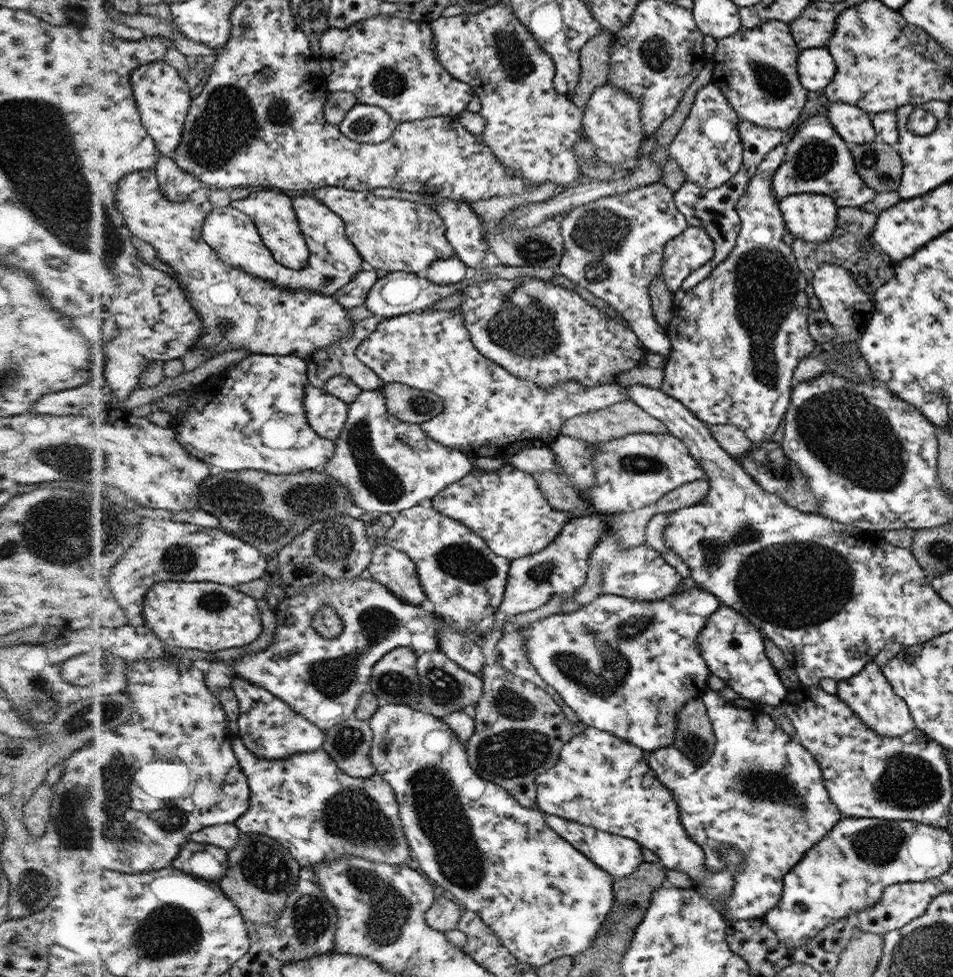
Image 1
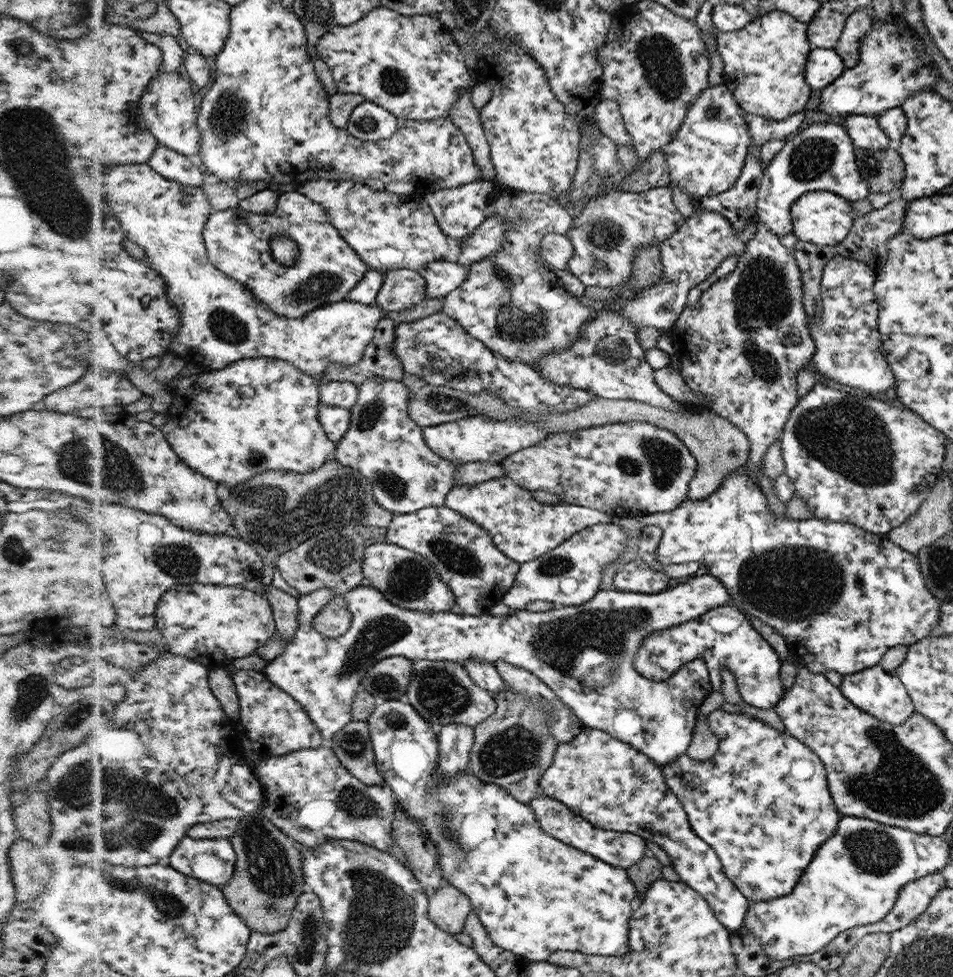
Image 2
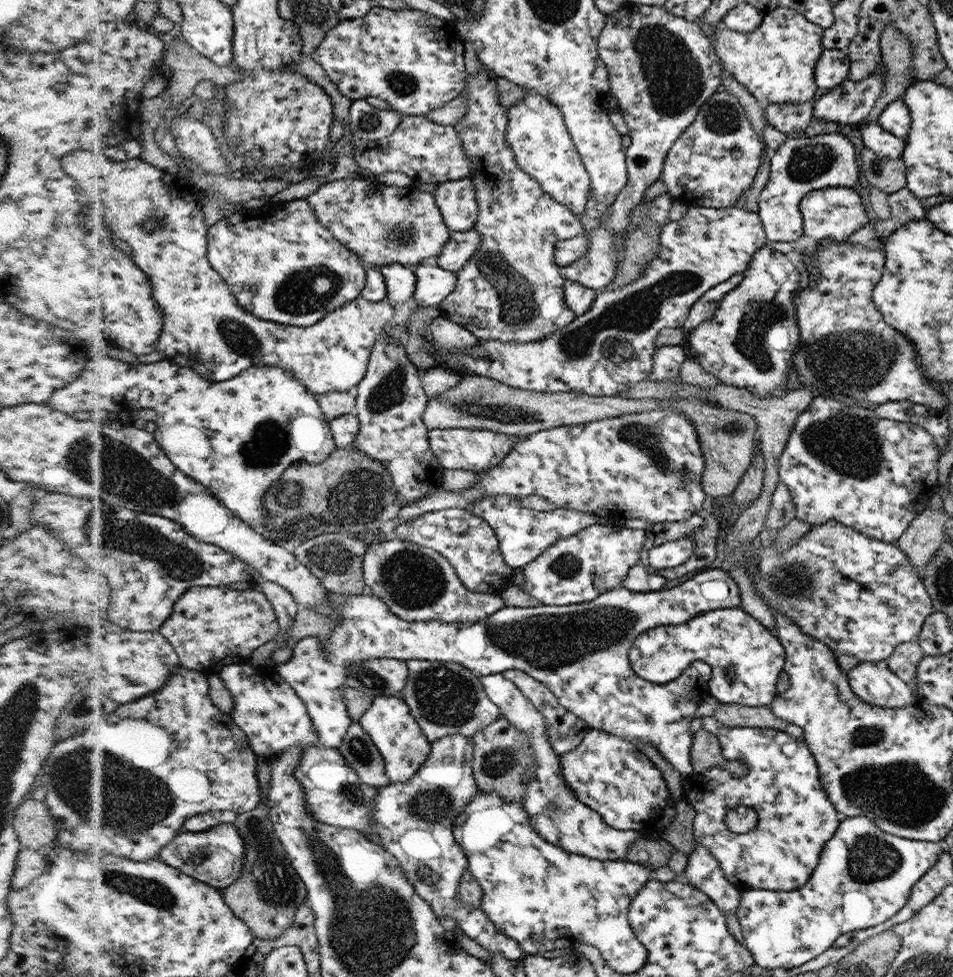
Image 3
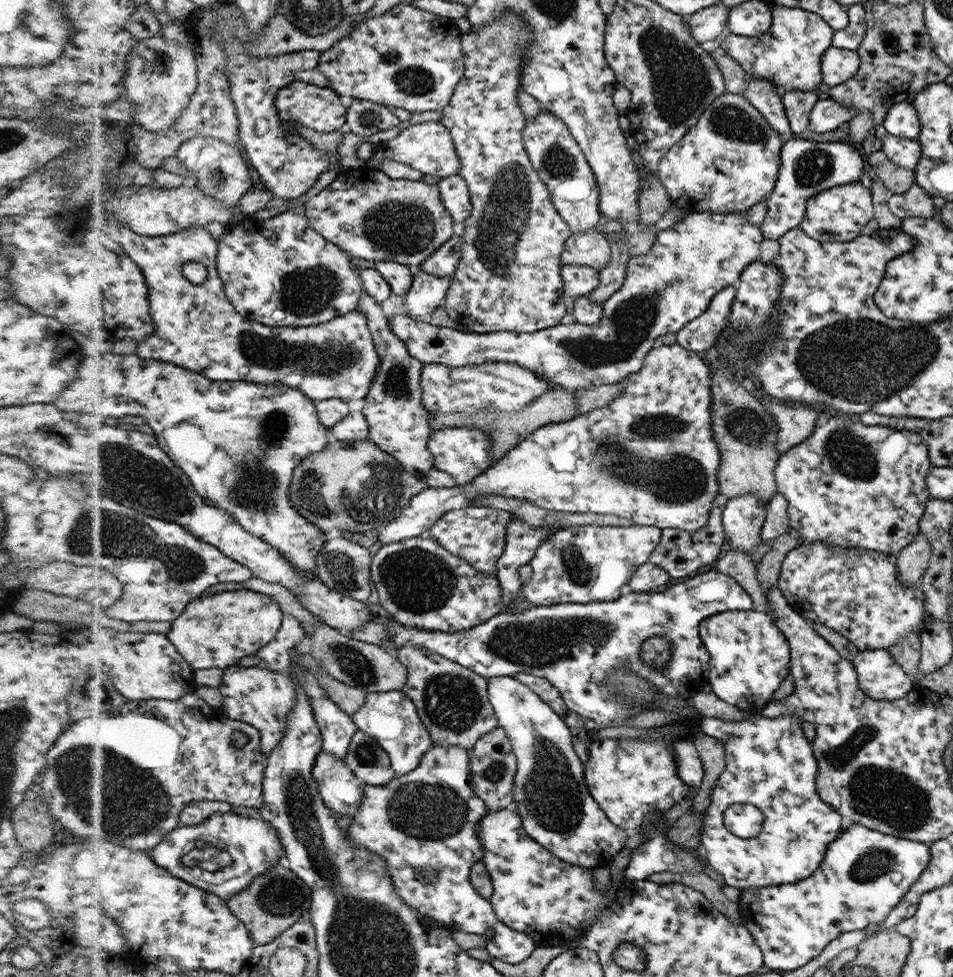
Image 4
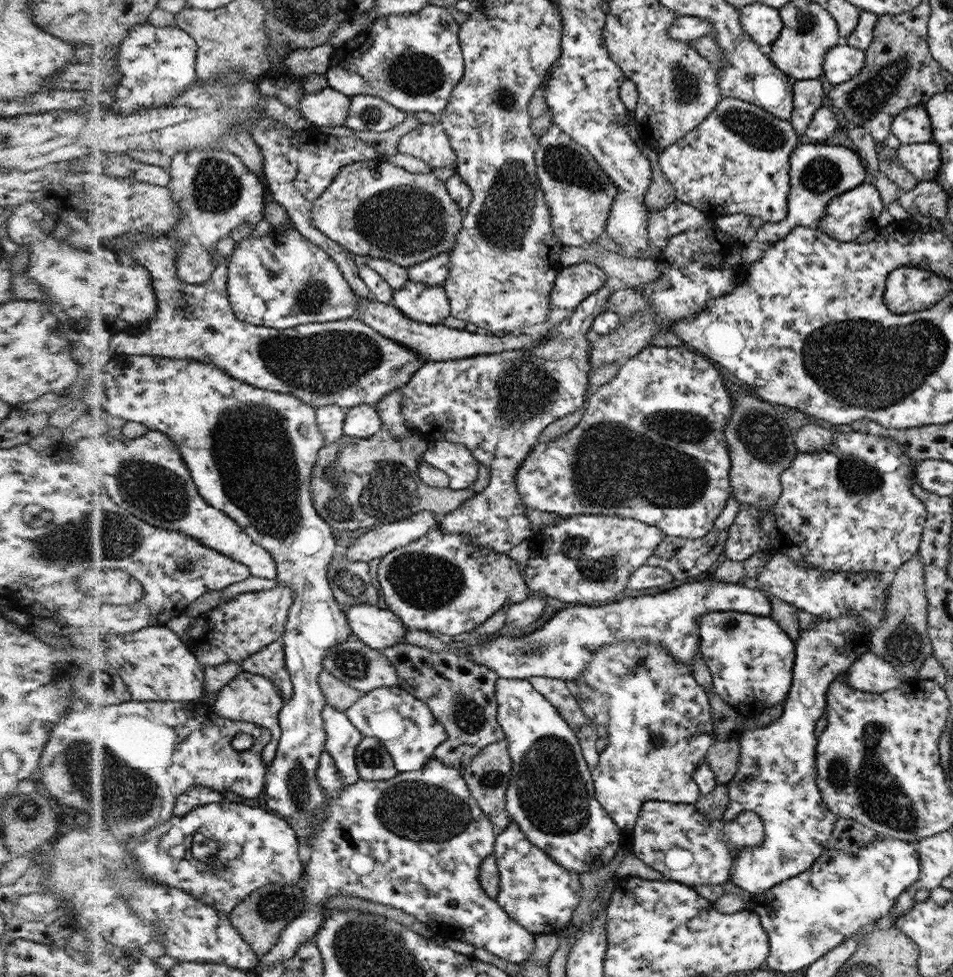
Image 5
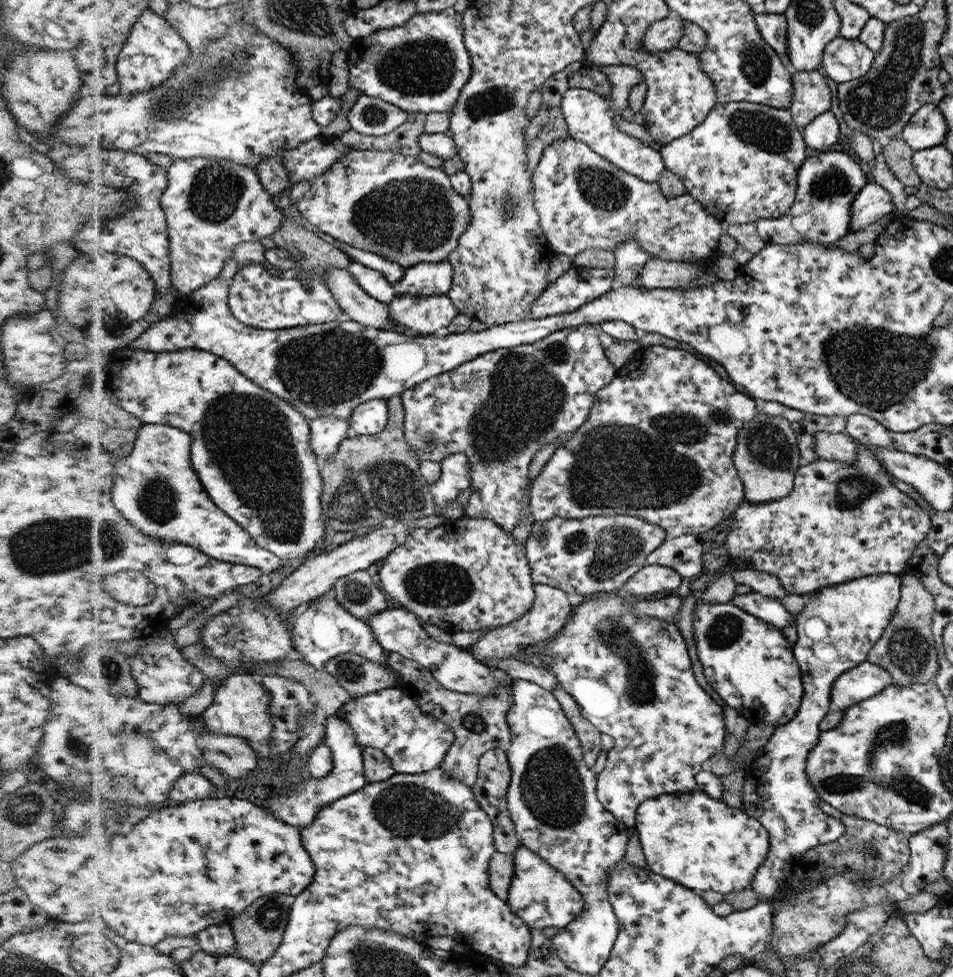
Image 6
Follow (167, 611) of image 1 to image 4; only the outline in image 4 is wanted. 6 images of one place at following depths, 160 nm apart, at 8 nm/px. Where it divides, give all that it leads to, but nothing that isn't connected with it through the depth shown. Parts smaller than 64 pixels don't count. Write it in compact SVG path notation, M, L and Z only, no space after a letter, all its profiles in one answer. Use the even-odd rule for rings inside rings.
M246 588L210 596L202 595L188 606L179 619L173 621L172 630L167 636L196 671L215 668L227 669L229 666L241 664L247 657L258 654L267 644L270 644L283 627L285 615L281 604L273 596Z

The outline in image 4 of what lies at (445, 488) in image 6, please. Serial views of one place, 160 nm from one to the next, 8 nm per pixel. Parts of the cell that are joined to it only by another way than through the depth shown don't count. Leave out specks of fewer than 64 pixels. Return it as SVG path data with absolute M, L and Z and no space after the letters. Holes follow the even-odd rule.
M462 427L433 431L427 444L435 458L435 468L451 474L456 479L456 486L472 483L491 466L491 447L491 440L488 440L483 432Z

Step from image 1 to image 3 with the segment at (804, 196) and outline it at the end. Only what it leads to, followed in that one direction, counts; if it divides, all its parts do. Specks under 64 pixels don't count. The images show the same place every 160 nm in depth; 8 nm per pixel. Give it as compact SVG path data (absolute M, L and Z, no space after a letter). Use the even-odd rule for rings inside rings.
M822 188L810 192L800 204L803 213L803 234L818 242L844 243L864 224L868 224L866 210L860 196L852 188Z

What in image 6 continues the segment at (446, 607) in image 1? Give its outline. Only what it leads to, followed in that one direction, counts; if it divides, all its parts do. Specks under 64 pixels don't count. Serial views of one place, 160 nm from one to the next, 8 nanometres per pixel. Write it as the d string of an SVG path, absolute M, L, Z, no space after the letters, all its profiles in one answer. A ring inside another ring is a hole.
M590 323L577 326L576 328L565 328L562 331L556 331L554 334L548 335L546 338L532 344L523 344L520 347L512 348L499 348L498 350L488 352L486 355L476 357L474 360L469 360L467 363L459 364L458 367L451 371L433 376L400 394L406 412L406 422L404 423L406 440L411 446L411 449L416 452L416 456L419 457L419 460L440 463L442 460L446 460L456 454L464 454L468 458L471 467L472 494L470 501L466 503L464 508L464 516L468 518L494 520L496 524L507 529L508 532L512 532L514 528L518 526L518 522L522 520L523 516L528 518L529 514L525 513L523 510L530 508L530 502L526 501L524 497L527 496L528 473L531 464L535 460L535 456L540 451L543 451L548 443L558 442L560 436L570 435L587 423L598 392L608 386L608 384L614 380L618 372L618 369L614 368L614 365L607 359L605 348L602 347L600 338L598 337L599 334L599 326Z

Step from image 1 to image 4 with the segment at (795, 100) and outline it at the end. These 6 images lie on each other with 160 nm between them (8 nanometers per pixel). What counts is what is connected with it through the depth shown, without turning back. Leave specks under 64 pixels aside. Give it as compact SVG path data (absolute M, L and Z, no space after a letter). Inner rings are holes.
M788 6L772 8L772 28L754 38L728 34L720 42L729 55L747 72L748 77L770 81L780 91L814 91L820 84L820 60L832 46L834 28L818 13Z

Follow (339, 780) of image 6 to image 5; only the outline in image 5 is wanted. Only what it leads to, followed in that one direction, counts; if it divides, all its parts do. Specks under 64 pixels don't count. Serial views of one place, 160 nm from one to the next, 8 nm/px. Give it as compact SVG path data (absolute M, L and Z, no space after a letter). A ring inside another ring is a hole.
M326 705L323 717L329 734L327 750L336 759L340 776L343 777L346 786L358 783L360 778L356 752L364 740L363 733L351 723L345 712L334 705Z

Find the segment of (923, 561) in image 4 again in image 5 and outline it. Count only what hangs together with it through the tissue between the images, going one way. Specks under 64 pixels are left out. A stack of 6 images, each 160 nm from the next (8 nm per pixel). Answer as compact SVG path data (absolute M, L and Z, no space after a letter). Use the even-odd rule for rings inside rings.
M920 554L896 572L892 585L888 589L884 622L871 633L871 651L895 665L905 678L911 681L919 676L921 668L933 652L933 646L927 633L927 598L925 593L924 564Z

